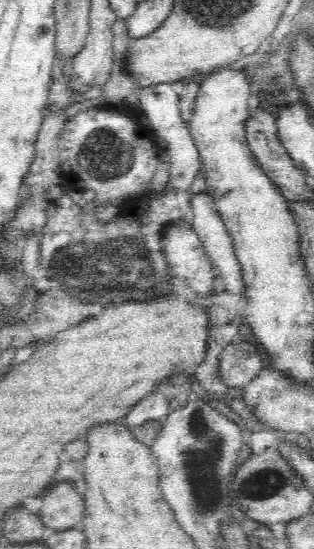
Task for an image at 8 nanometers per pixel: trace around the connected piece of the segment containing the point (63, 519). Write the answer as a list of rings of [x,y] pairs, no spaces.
[[[58,482],[48,492],[42,496],[42,506],[37,512],[46,528],[64,532],[83,522],[85,501],[72,483]]]

